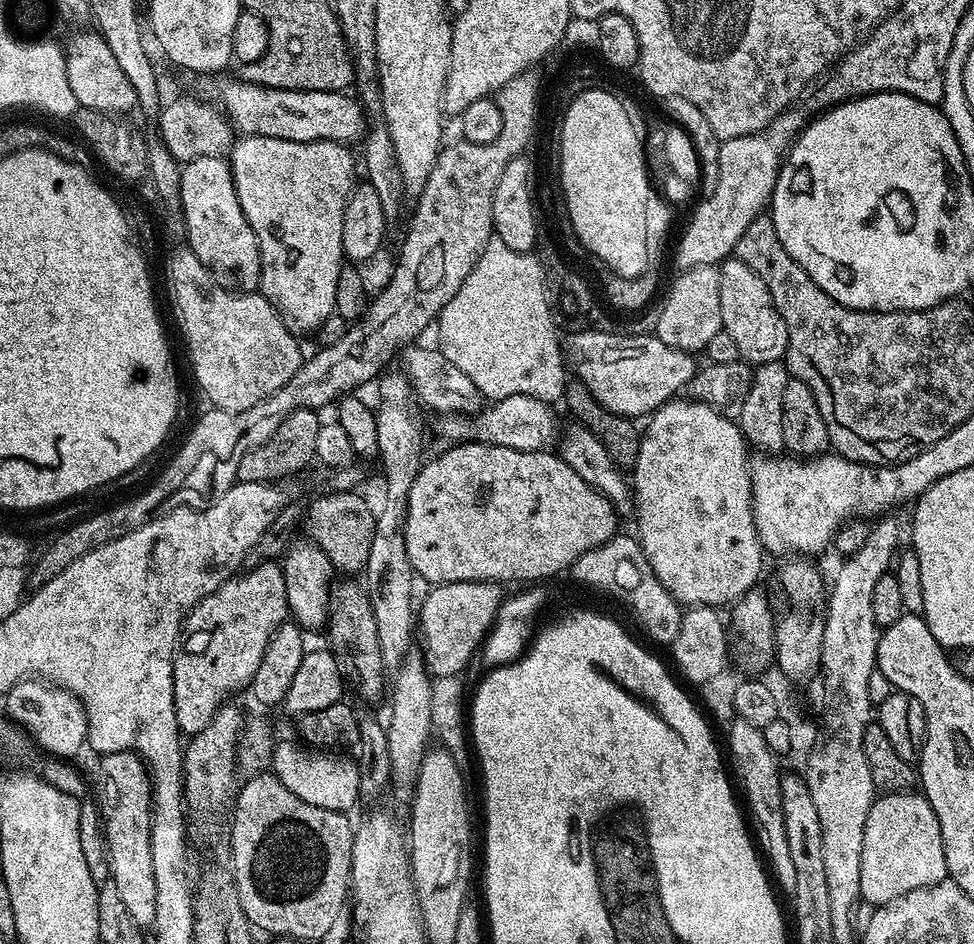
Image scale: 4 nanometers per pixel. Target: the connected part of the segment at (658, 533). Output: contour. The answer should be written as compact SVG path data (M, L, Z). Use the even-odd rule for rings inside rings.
M673 398L668 403L662 405L651 413L647 421L648 429L643 429L640 438L640 449L636 459L636 467L631 469L630 482L634 487L635 509L634 516L640 519L640 532L638 539L654 574L664 586L669 594L676 601L684 606L725 606L731 605L740 599L747 592L753 591L760 580L760 571L764 568L764 559L766 553L764 546L760 542L760 534L756 529L756 518L752 513L752 489L754 487L754 472L748 469L748 452L750 445L745 439L743 432L740 431L740 425L735 419L726 417L716 408L710 407L709 404L702 404L699 400L691 398Z

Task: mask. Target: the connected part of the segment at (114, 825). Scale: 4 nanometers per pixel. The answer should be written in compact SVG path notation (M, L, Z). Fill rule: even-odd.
M119 752L99 761L104 781L100 784L100 819L104 821L104 837L108 843L110 883L118 886L130 918L141 928L156 923L156 887L154 862L150 858L152 829L152 782L143 760L131 752Z

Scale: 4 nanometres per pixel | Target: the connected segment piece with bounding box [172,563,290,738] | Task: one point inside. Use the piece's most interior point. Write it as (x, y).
(226, 634)

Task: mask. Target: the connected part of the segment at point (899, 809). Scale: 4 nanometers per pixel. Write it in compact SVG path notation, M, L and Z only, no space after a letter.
M916 790L877 795L862 836L861 897L872 906L883 906L910 890L929 888L947 879L942 830L928 799Z

